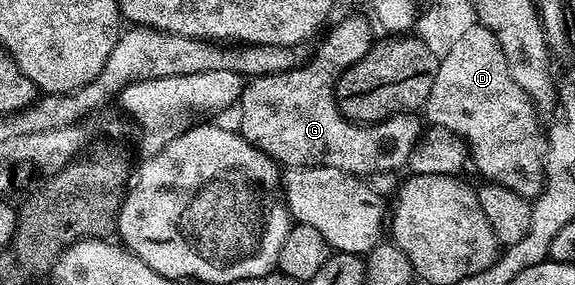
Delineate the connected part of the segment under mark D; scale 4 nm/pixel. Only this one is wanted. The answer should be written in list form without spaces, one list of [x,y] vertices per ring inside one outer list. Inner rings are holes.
[[[476,23],[462,38],[455,43],[450,54],[440,58],[438,78],[434,78],[434,86],[430,89],[430,98],[422,109],[428,115],[427,123],[437,128],[445,128],[464,141],[470,164],[484,175],[489,184],[506,186],[514,190],[514,194],[534,198],[544,188],[544,163],[548,157],[548,138],[545,125],[540,125],[536,117],[537,105],[514,82],[510,74],[510,66],[506,64],[506,54],[502,54],[502,46],[498,46],[498,38],[490,34],[480,23]]]

